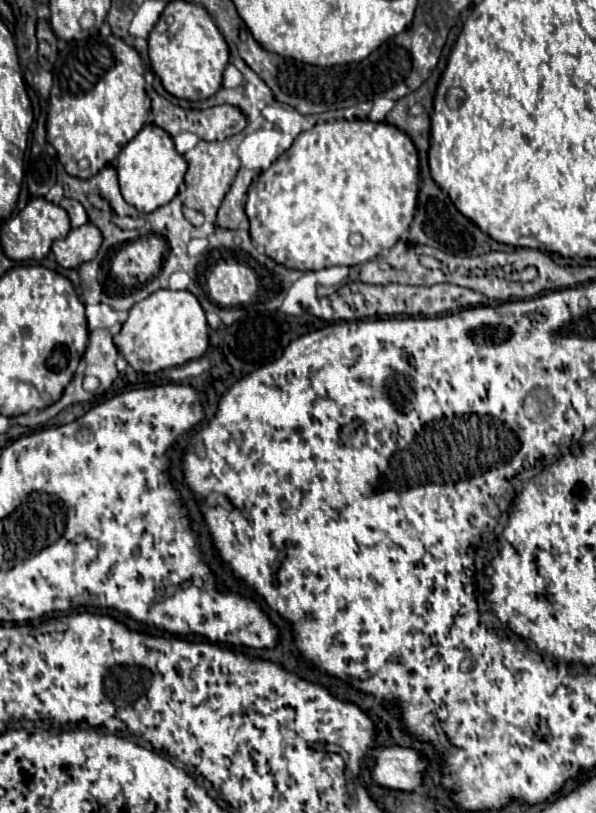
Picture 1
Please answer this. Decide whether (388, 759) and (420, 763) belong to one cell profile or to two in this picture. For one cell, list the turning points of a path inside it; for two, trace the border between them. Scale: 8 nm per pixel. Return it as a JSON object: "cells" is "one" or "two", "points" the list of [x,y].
{"cells":"one","points":[[391,762]]}

